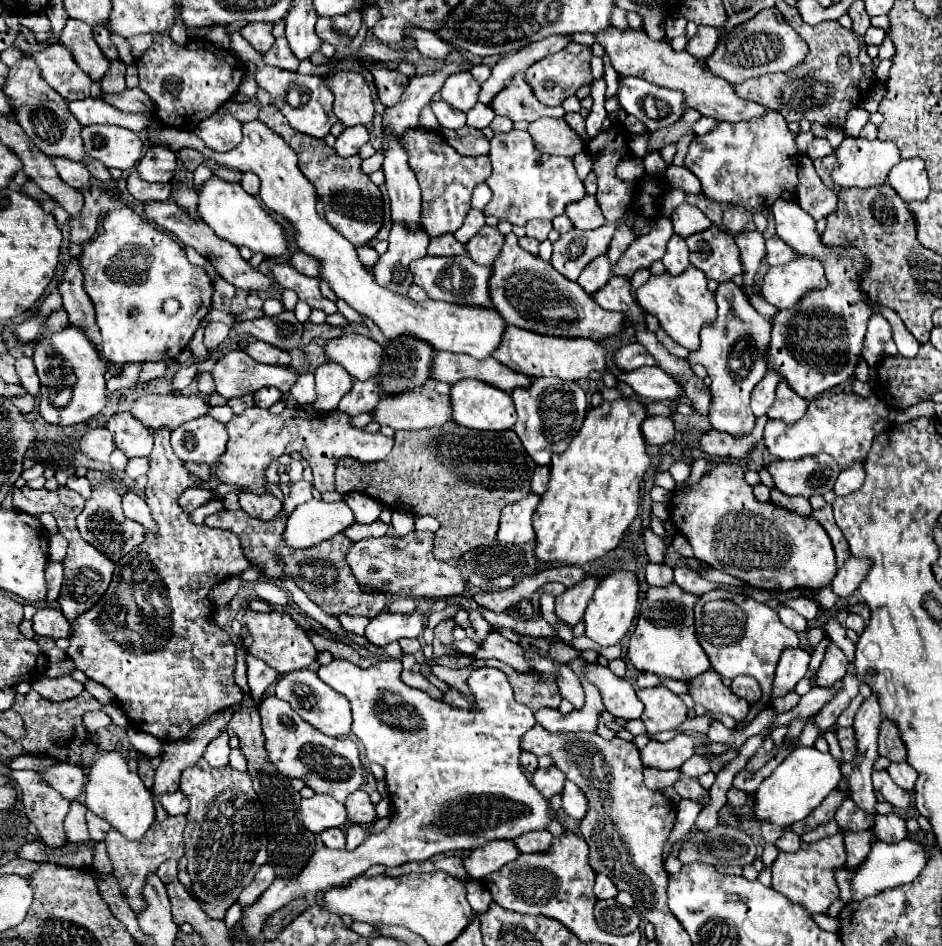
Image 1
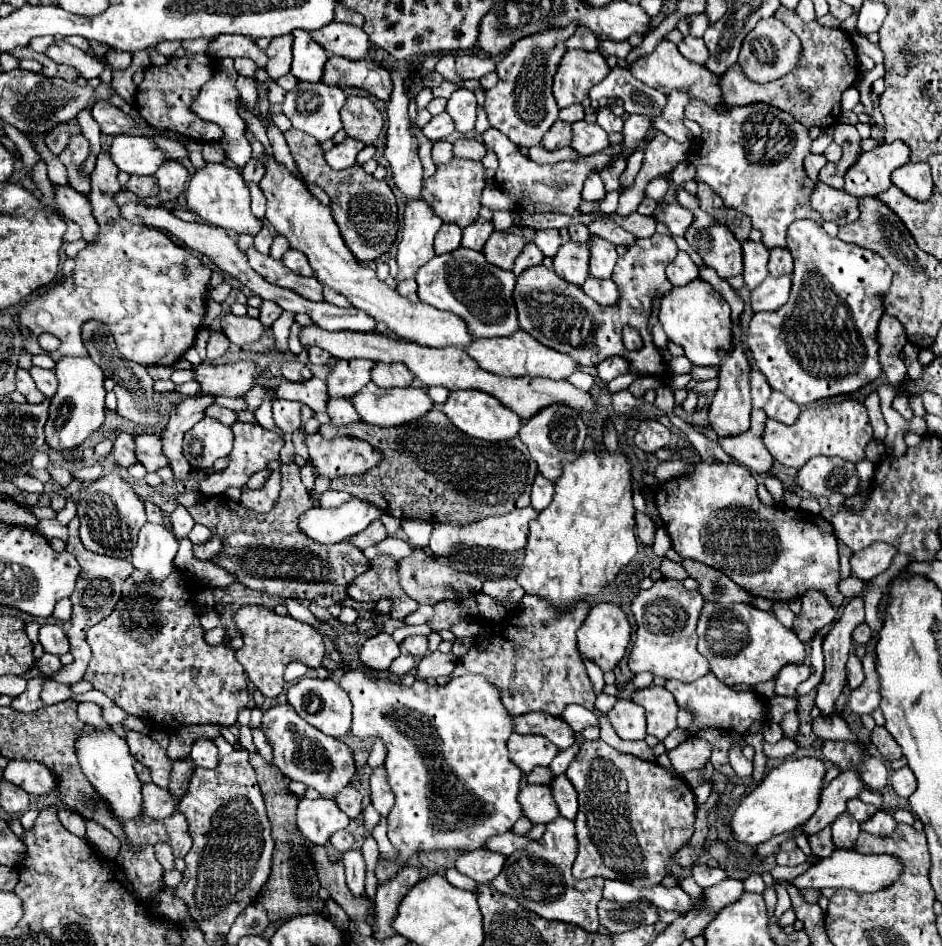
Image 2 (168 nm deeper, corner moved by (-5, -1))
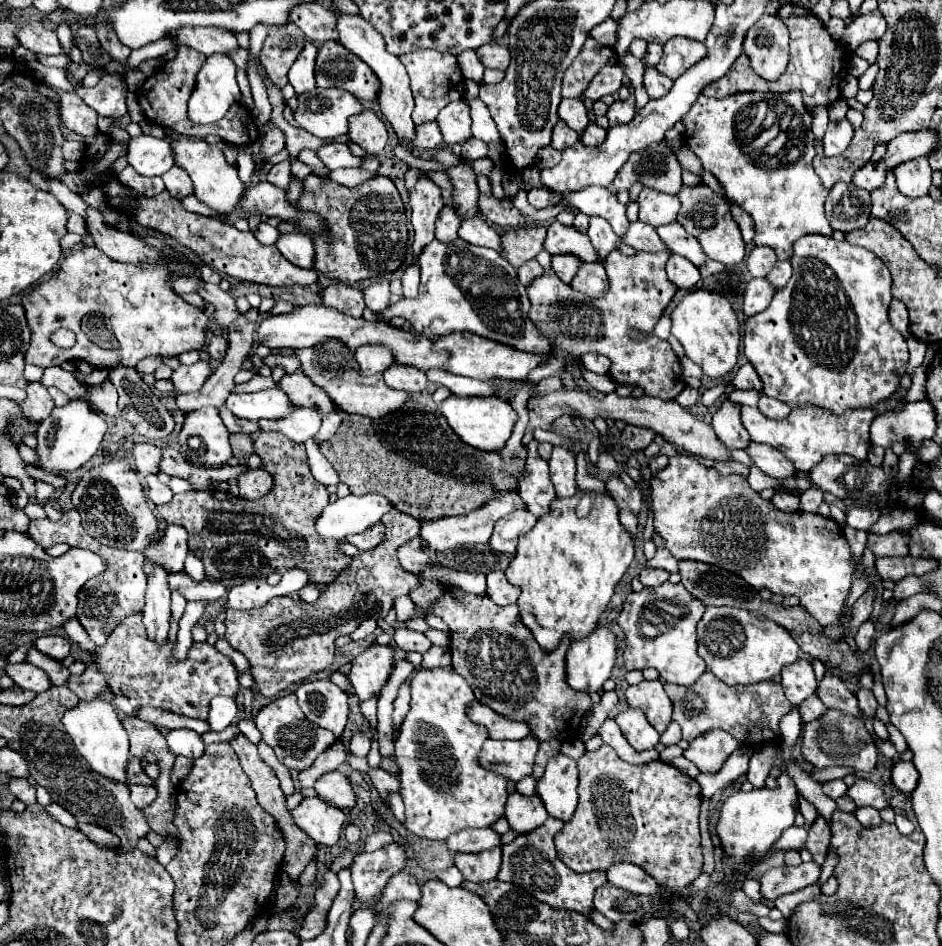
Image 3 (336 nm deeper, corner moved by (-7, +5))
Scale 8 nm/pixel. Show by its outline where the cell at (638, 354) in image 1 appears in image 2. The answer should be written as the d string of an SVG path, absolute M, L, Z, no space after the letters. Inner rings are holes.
M609 357L597 365L597 377L611 381L621 373L629 373L629 363L623 357Z

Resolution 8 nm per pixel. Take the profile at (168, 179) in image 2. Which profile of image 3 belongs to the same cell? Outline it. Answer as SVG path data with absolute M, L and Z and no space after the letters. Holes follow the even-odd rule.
M173 165L167 173L161 175L167 191L173 195L173 197L185 197L185 195L191 195L193 193L193 187L191 187L191 179L187 175L187 171L179 165Z

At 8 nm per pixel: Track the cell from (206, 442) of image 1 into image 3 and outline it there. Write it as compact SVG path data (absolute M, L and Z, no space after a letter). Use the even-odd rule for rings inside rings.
M201 407L185 417L179 443L187 457L199 467L221 467L231 457L229 431L215 407Z

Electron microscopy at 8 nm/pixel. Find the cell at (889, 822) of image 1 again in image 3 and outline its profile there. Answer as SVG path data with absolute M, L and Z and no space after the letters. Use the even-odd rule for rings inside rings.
M873 807L857 809L857 811L855 811L855 815L857 815L857 819L859 819L865 827L877 827L877 825L881 825L881 823L883 823L883 821L881 821L879 811L877 811L877 809L873 809Z

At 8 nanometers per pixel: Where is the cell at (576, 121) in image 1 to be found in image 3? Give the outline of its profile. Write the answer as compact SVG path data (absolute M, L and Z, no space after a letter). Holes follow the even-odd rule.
M589 123L587 127L585 127L585 131L581 133L581 143L585 143L585 145L591 145L591 147L595 147L595 145L599 145L599 143L603 143L603 139L607 137L607 129L603 129L603 127L599 127L599 125L595 125L595 123Z

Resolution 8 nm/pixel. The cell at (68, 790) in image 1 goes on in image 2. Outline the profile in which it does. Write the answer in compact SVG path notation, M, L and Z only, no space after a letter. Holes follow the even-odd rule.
M9 761L3 777L31 795L49 793L57 785L57 777L53 777L53 773L37 761Z

